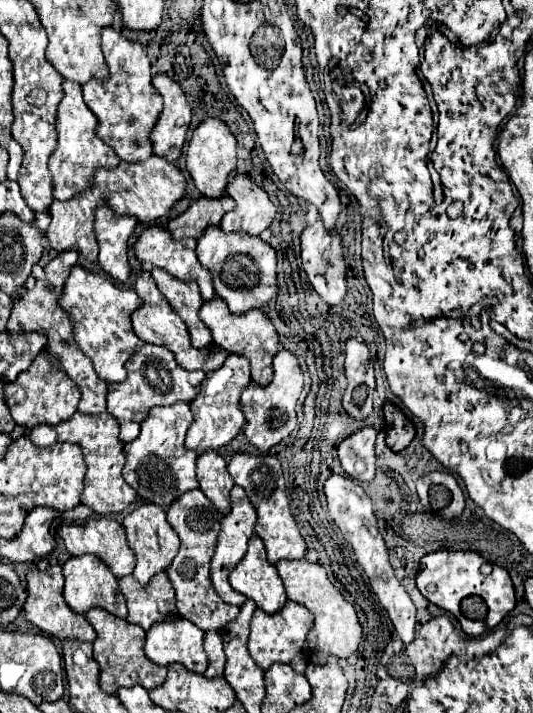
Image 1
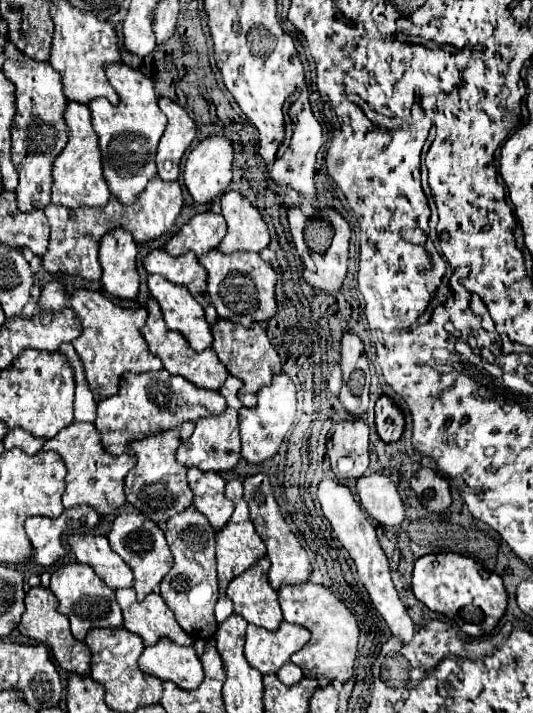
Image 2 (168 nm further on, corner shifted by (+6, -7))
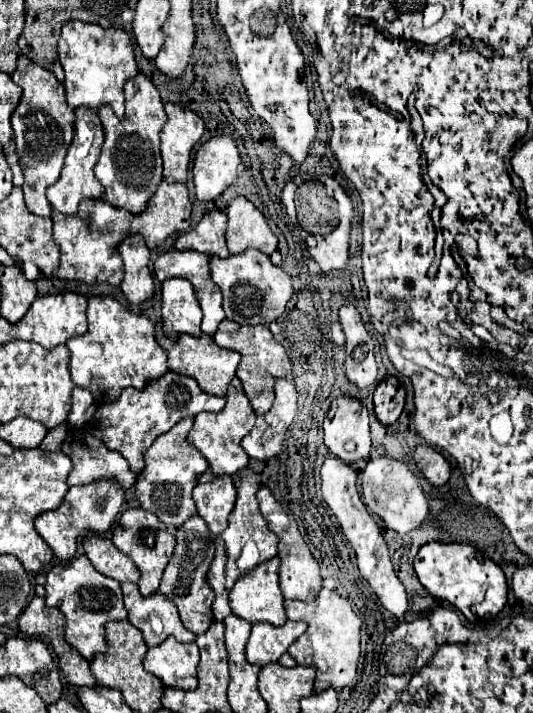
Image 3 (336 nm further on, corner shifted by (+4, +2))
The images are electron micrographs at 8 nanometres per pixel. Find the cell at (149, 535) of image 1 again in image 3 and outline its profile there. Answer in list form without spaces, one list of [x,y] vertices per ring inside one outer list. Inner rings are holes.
[[[127,509],[123,511],[119,525],[115,525],[113,529],[113,543],[119,551],[123,551],[127,557],[133,559],[133,563],[139,567],[141,571],[141,579],[139,579],[139,591],[141,595],[151,595],[159,589],[159,581],[161,575],[173,555],[175,549],[175,533],[165,527],[151,511],[145,509]]]

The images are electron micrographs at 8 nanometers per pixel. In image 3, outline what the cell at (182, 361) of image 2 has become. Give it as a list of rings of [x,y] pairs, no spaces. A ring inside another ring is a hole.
[[[161,321],[155,323],[155,339],[157,343],[161,343],[163,349],[167,349],[167,357],[169,357],[169,369],[187,377],[193,377],[199,381],[199,387],[205,393],[213,393],[213,395],[225,395],[229,381],[235,377],[235,369],[239,365],[239,353],[237,351],[229,351],[225,347],[219,347],[209,335],[201,335],[201,337],[191,337],[191,335],[179,335],[177,339],[167,337],[161,331]]]

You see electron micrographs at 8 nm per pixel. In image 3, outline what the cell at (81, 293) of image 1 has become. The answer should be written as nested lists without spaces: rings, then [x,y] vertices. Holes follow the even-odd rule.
[[[109,295],[87,297],[87,333],[71,337],[67,347],[71,351],[71,377],[77,387],[87,389],[97,405],[109,403],[119,397],[121,389],[143,389],[149,379],[163,375],[167,369],[167,353],[155,341],[155,325],[145,315],[137,315],[123,307]]]

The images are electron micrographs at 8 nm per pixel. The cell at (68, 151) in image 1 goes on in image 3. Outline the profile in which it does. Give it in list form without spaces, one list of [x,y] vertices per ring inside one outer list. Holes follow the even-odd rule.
[[[77,107],[75,113],[77,113],[75,137],[65,155],[65,165],[63,165],[61,177],[57,179],[57,183],[53,187],[47,189],[49,203],[65,215],[77,213],[77,205],[83,199],[101,199],[103,197],[103,185],[99,183],[99,179],[95,177],[95,171],[93,171],[95,163],[99,159],[99,153],[101,153],[101,145],[103,145],[103,125],[101,125],[97,113],[89,107]]]

